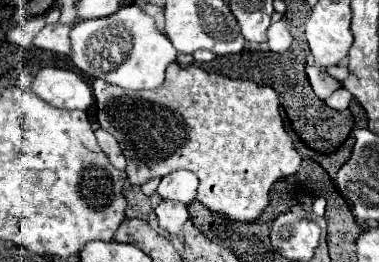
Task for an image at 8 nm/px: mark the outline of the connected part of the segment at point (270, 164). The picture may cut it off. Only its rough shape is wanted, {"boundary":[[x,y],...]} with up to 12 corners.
{"boundary":[[172,62],[92,82],[134,186],[184,168],[252,222],[300,170],[278,94]]}

